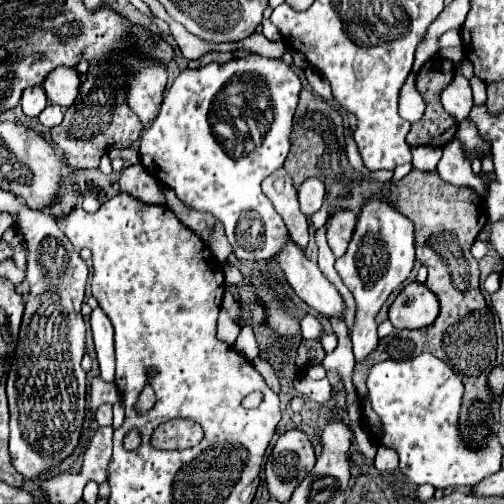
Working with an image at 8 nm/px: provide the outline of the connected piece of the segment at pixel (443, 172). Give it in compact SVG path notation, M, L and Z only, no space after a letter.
M454 138L446 146L442 146L442 158L440 158L436 170L442 176L442 180L455 186L470 187L479 196L485 197L485 184L472 171L470 154L462 148L462 142L458 138Z

